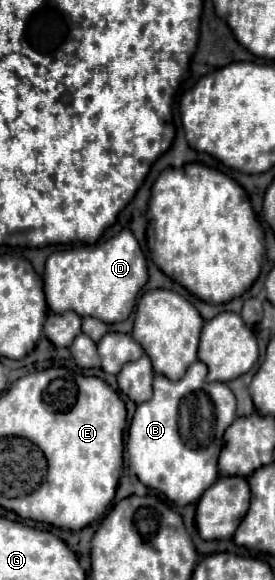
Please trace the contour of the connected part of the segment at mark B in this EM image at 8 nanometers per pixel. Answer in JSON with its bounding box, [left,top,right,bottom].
[125,362,235,506]

